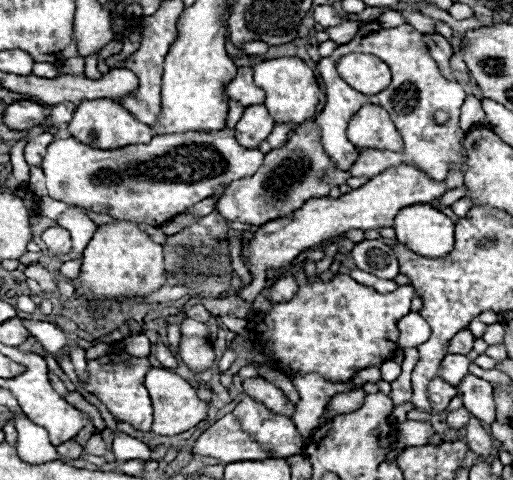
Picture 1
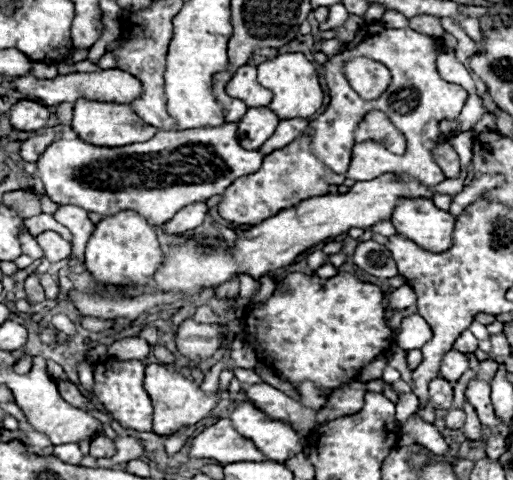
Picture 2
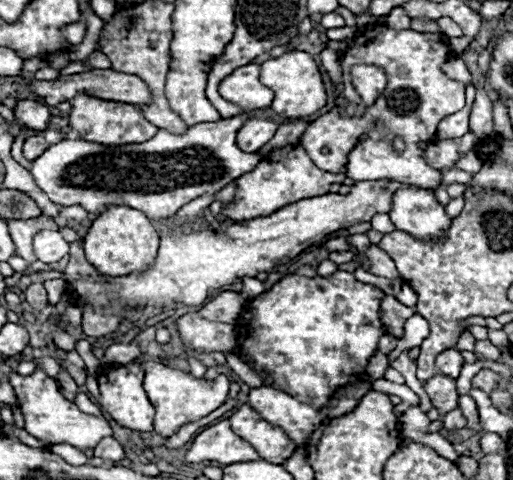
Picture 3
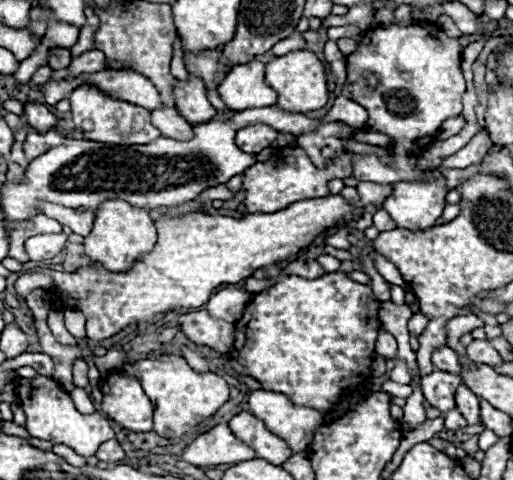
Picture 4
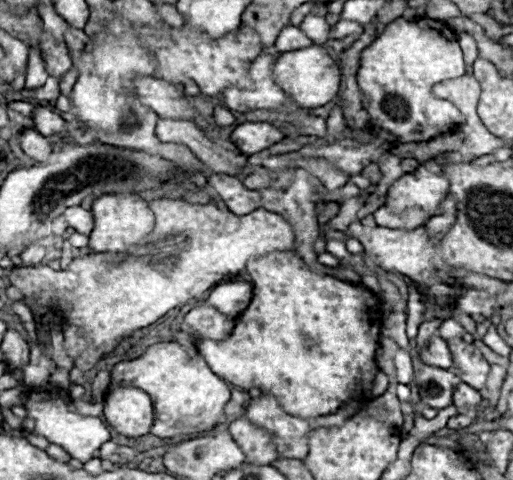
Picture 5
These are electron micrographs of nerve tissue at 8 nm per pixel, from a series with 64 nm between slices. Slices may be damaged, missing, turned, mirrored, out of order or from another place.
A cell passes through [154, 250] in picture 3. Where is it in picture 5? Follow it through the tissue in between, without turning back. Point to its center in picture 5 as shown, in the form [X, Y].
[121, 222]

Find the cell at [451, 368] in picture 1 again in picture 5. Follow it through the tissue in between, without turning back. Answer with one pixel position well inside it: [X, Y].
[436, 353]

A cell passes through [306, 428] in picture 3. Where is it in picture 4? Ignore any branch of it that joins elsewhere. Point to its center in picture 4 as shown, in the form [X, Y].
[296, 424]

